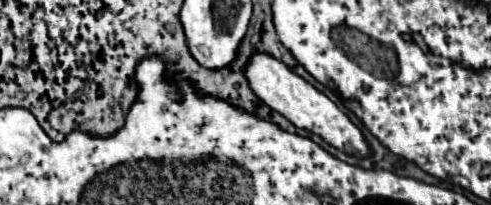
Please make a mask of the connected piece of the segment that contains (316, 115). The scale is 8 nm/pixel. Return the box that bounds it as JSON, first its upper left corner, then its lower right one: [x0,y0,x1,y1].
[243,50,369,156]

